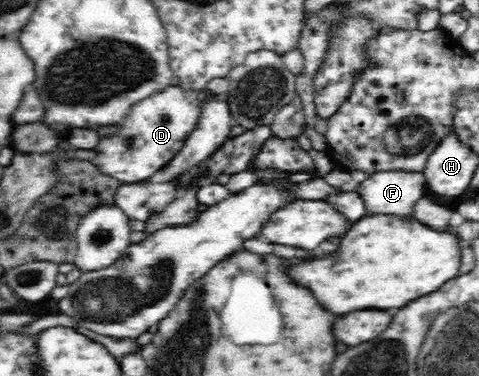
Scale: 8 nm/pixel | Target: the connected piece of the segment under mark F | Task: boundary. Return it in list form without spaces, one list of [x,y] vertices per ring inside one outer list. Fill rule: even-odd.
[[[379,172],[373,174],[373,177],[363,179],[357,187],[357,193],[365,203],[367,215],[395,215],[403,221],[409,221],[415,215],[413,209],[415,209],[417,201],[425,195],[423,183],[425,181],[423,181],[422,173],[418,173],[417,177],[413,177],[413,175],[405,175],[403,172]]]

